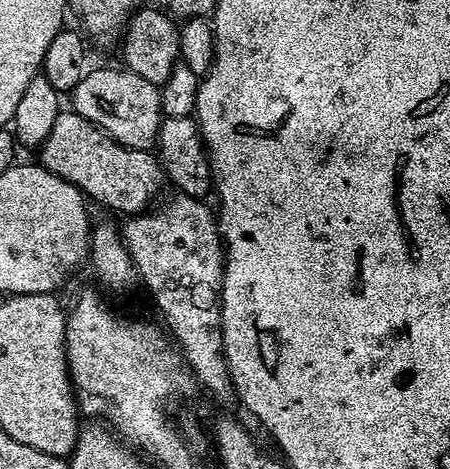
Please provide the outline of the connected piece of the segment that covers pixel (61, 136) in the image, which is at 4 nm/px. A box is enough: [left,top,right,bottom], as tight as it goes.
[40,109,164,217]

